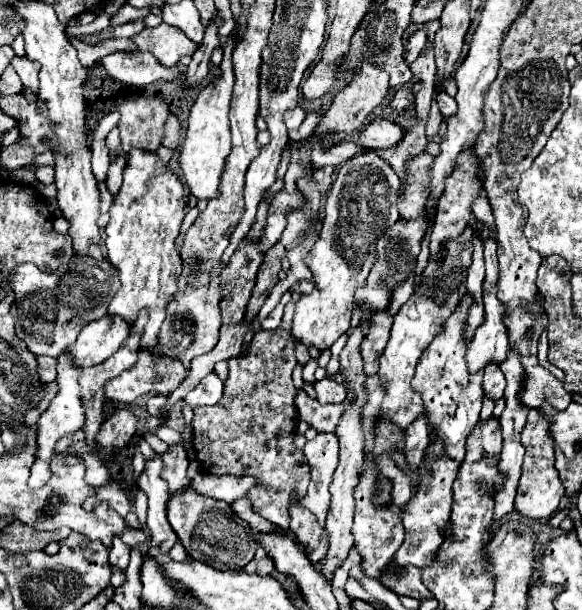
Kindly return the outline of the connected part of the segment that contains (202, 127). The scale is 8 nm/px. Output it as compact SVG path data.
M234 34L228 38L224 46L224 60L220 64L222 76L212 82L212 86L206 86L200 96L196 98L190 118L188 118L188 130L186 138L180 146L178 164L182 170L182 182L188 186L190 194L196 200L212 200L220 196L220 176L226 164L226 156L230 154L230 122L228 122L228 110L230 110L230 96L234 86L234 72L230 64L230 54L234 46Z

